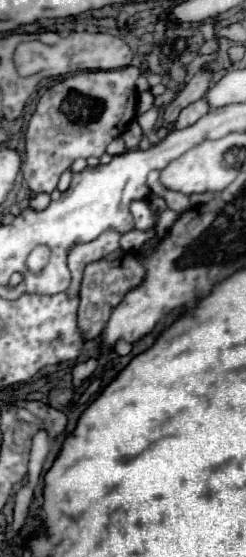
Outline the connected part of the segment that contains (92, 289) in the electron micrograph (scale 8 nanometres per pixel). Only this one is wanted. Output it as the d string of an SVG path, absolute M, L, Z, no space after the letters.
M132 252L116 256L114 260L102 258L102 260L96 260L86 266L82 288L80 288L80 308L78 308L78 326L84 334L84 340L92 340L92 338L100 336L110 312L122 302L122 298L130 290L134 290L142 284L144 274L146 274L146 270L140 264L140 256L132 254Z

